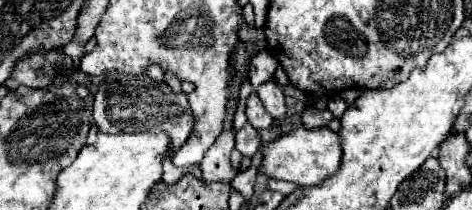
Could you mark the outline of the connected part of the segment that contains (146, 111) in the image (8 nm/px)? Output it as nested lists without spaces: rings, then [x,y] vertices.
[[[103,73],[93,101],[93,121],[101,133],[165,133],[173,149],[179,149],[193,129],[193,113],[185,93],[173,93],[167,83],[153,81],[147,73],[139,77]]]

